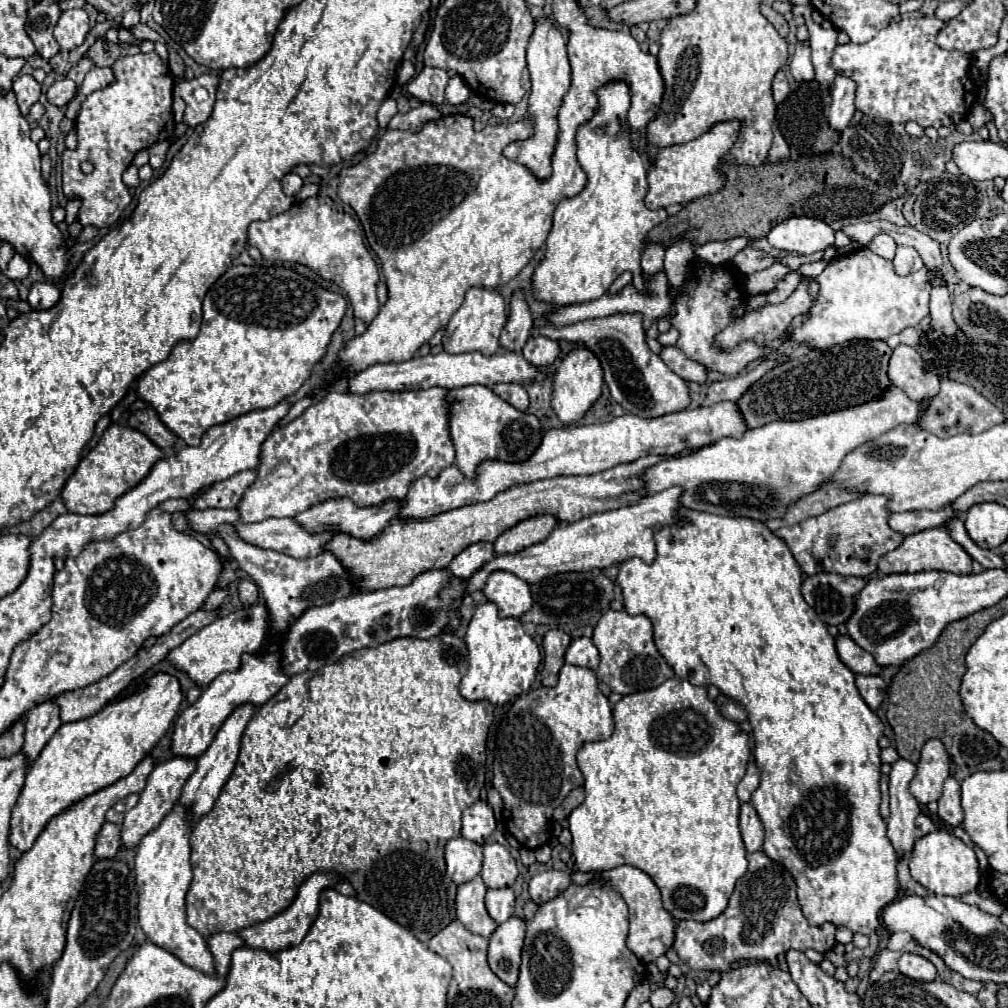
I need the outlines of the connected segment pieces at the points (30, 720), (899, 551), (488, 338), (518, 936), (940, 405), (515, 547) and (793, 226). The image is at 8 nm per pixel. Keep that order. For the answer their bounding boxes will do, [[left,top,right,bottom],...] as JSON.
[[23,701,59,763],[877,527,973,575],[443,287,507,355],[489,917,525,987],[919,377,1005,437],[493,515,557,555],[767,217,833,255]]

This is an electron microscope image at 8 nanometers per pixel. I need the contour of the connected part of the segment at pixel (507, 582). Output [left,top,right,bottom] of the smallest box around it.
[483,571,531,617]

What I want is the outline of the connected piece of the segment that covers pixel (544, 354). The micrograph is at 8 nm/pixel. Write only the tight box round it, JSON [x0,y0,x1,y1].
[521,337,559,367]

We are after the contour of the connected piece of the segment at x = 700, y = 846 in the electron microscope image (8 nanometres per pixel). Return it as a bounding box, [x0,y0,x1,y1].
[569,677,751,923]

